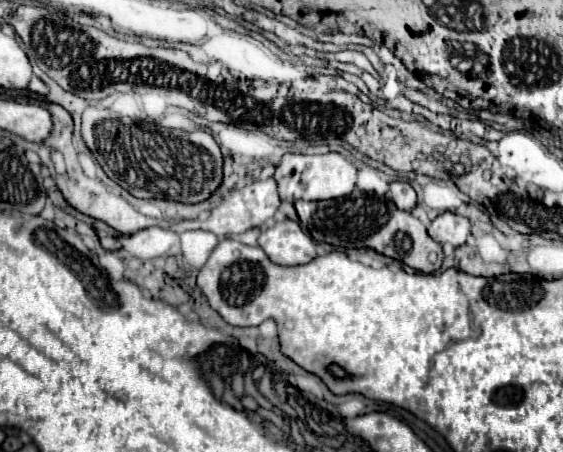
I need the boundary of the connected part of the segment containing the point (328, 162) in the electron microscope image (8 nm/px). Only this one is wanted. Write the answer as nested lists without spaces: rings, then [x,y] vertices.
[[[285,153],[273,177],[277,179],[283,201],[297,201],[297,199],[321,201],[351,195],[357,181],[357,167],[339,153],[325,153],[325,155]]]

